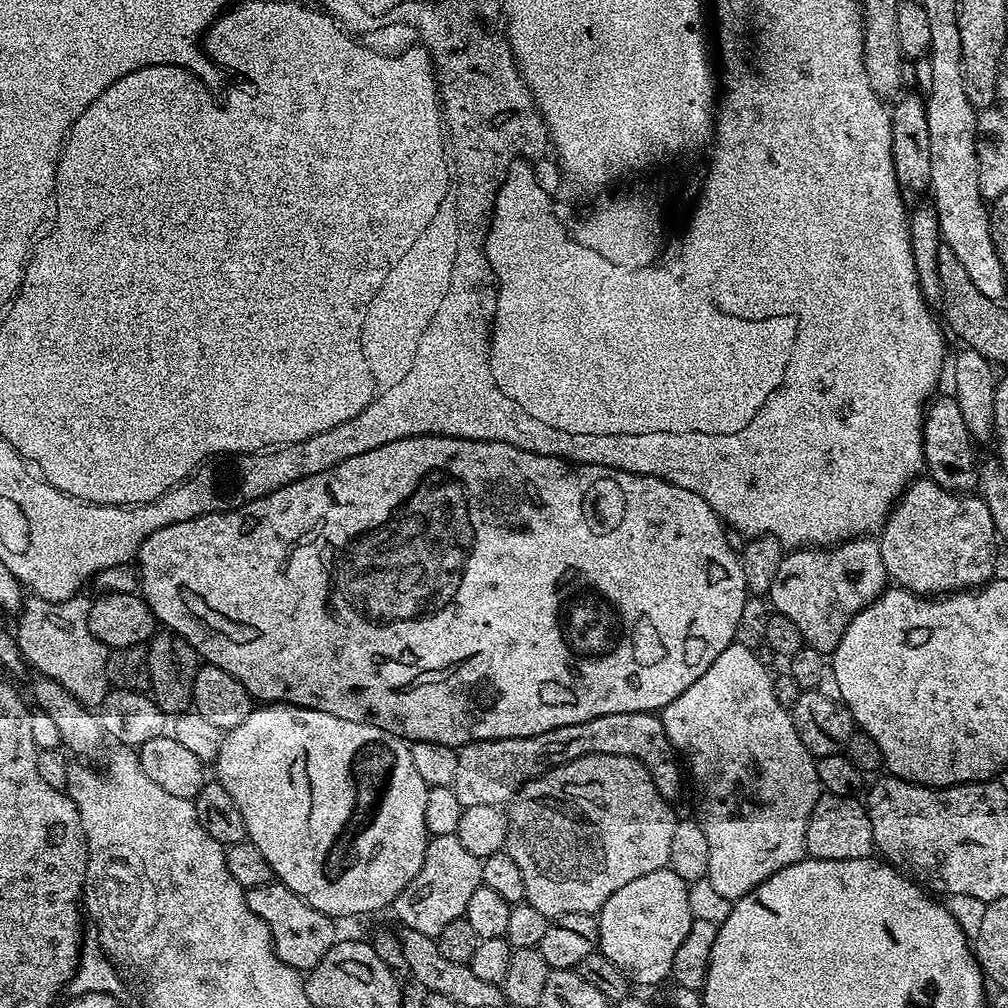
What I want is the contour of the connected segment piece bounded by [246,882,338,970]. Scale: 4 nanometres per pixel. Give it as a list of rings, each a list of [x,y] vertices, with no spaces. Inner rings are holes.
[[[273,882],[266,886],[247,889],[248,905],[270,930],[270,938],[278,958],[286,962],[286,966],[297,970],[310,970],[331,950],[338,942],[336,936],[337,921],[331,916],[322,914],[322,910],[314,910],[294,890],[285,884]]]

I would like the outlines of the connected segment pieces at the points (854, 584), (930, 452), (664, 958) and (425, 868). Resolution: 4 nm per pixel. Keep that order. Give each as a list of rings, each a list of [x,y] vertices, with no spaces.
[[[876,538],[846,540],[835,546],[813,546],[789,551],[780,563],[778,574],[767,594],[771,607],[779,615],[790,618],[802,634],[807,647],[825,654],[835,652],[846,626],[866,606],[870,606],[889,587],[888,571],[882,562],[880,541]]]
[[[951,395],[944,396],[941,400],[933,399],[929,403],[924,417],[924,462],[930,478],[938,486],[951,492],[971,493],[978,484],[978,459],[976,460],[975,454],[972,453],[972,445],[974,445],[974,439],[967,430],[966,422],[963,421],[959,402]]]
[[[659,868],[654,874],[642,874],[642,878],[626,882],[622,890],[614,890],[601,906],[599,951],[604,952],[633,985],[660,984],[671,977],[674,954],[693,922],[689,887],[689,881],[678,878],[671,868]]]
[[[456,835],[431,837],[418,874],[414,874],[412,881],[395,898],[394,909],[401,925],[433,938],[442,934],[449,922],[463,917],[474,890],[482,886],[481,863],[481,857],[470,854]]]

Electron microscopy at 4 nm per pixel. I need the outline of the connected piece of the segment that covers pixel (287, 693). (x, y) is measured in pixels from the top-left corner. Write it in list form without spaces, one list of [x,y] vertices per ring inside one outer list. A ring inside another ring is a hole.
[[[415,434],[390,442],[386,446],[378,446],[378,450],[366,450],[366,454],[354,454],[354,458],[346,458],[346,462],[338,462],[338,466],[330,466],[330,470],[322,470],[322,474],[310,474],[310,478],[296,480],[290,486],[282,486],[282,490],[274,490],[274,494],[263,496],[257,500],[235,508],[229,512],[215,512],[198,518],[190,518],[190,522],[178,522],[158,530],[145,538],[138,553],[138,575],[140,592],[147,600],[150,610],[157,621],[167,631],[182,637],[200,655],[201,661],[226,670],[248,693],[260,702],[279,702],[281,704],[297,704],[299,708],[322,710],[326,714],[334,714],[334,718],[346,718],[350,722],[373,724],[387,732],[393,732],[408,742],[425,740],[439,744],[463,746],[479,740],[501,740],[511,736],[537,736],[543,732],[554,730],[558,726],[570,726],[590,718],[598,718],[606,714],[626,714],[627,712],[656,712],[662,710],[678,694],[682,694],[737,639],[743,606],[750,597],[744,565],[741,557],[728,545],[729,533],[719,516],[697,492],[682,490],[682,486],[674,486],[665,480],[653,476],[623,472],[622,470],[598,466],[597,464],[578,464],[571,460],[563,460],[556,456],[543,456],[540,453],[527,452],[502,441],[490,440],[459,440],[456,436],[417,436]]]

